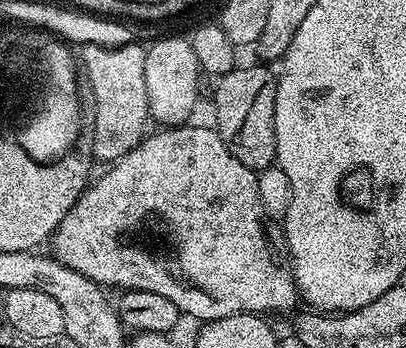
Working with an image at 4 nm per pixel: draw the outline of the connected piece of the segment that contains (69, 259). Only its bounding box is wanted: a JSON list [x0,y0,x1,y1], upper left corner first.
[52,124,300,323]

